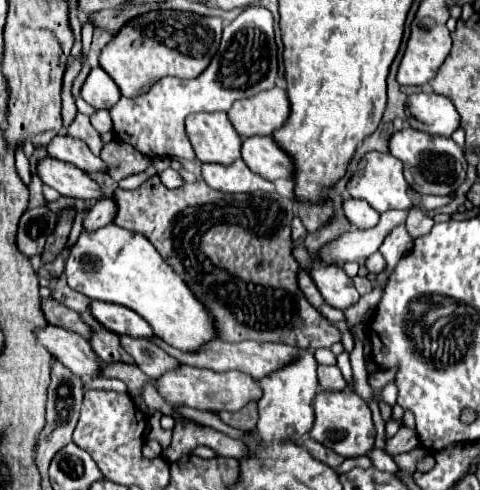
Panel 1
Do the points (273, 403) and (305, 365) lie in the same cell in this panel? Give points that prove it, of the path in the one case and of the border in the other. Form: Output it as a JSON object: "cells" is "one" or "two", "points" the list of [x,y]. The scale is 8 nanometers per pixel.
{"cells":"one","points":[[275,402]]}

